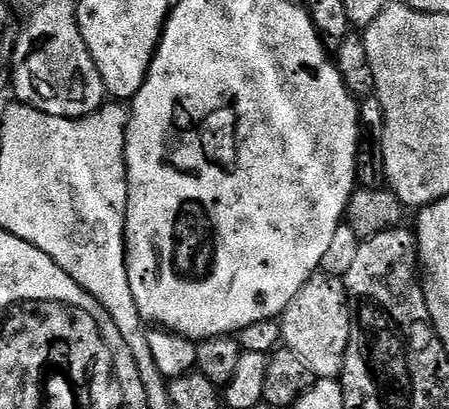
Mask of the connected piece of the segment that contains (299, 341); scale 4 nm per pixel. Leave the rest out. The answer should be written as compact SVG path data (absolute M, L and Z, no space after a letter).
M318 273L306 281L303 289L299 289L299 293L295 293L291 305L287 305L287 309L279 316L284 346L294 351L308 365L310 372L317 379L337 379L344 372L345 358L349 356L349 345L353 342L355 334L355 315L350 303L349 293L338 276Z

